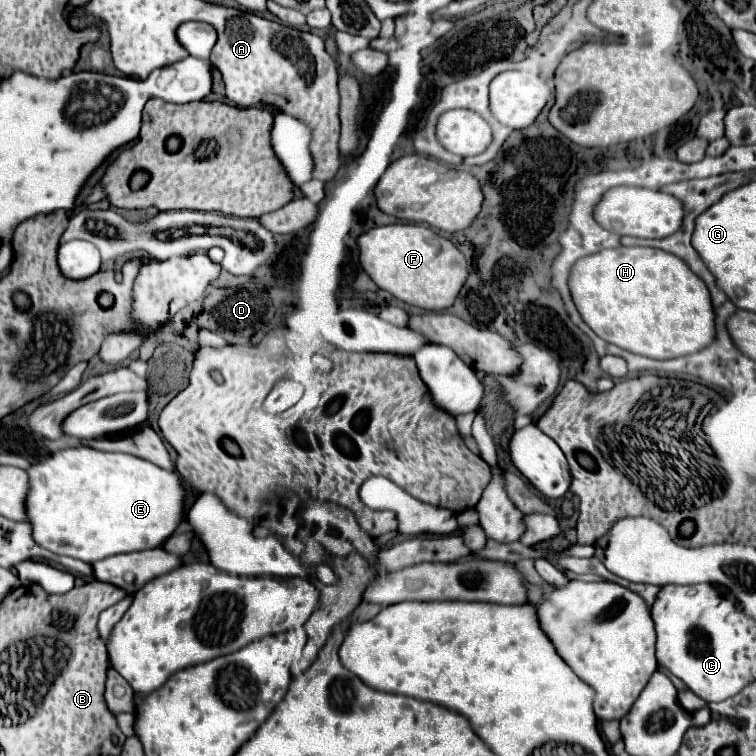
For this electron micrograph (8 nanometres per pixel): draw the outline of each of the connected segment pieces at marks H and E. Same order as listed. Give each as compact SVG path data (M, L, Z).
M652 247L604 249L580 259L570 275L570 291L582 319L604 341L650 359L674 359L702 351L716 339L716 313L706 283L676 255Z
M90 447L62 449L32 465L28 473L30 493L26 511L34 529L34 541L52 553L68 555L86 563L96 563L108 555L129 553L131 549L144 551L158 547L176 531L184 515L186 487L180 475L122 451L98 451Z

